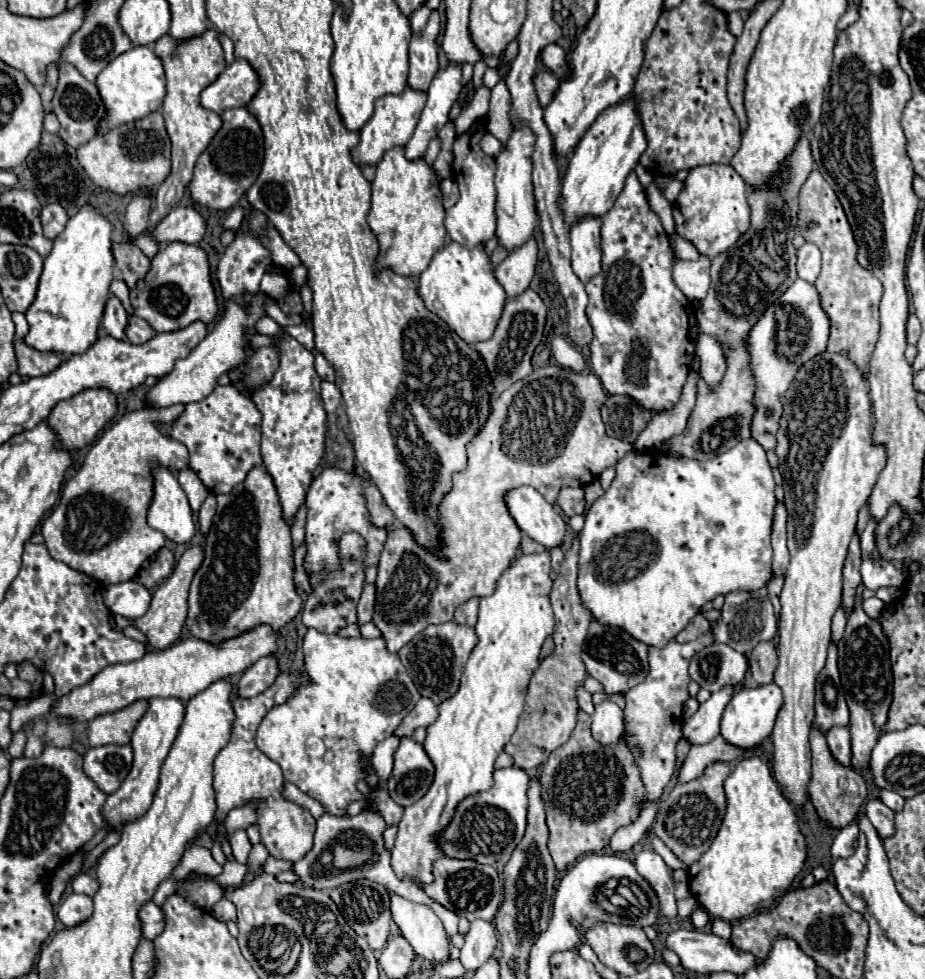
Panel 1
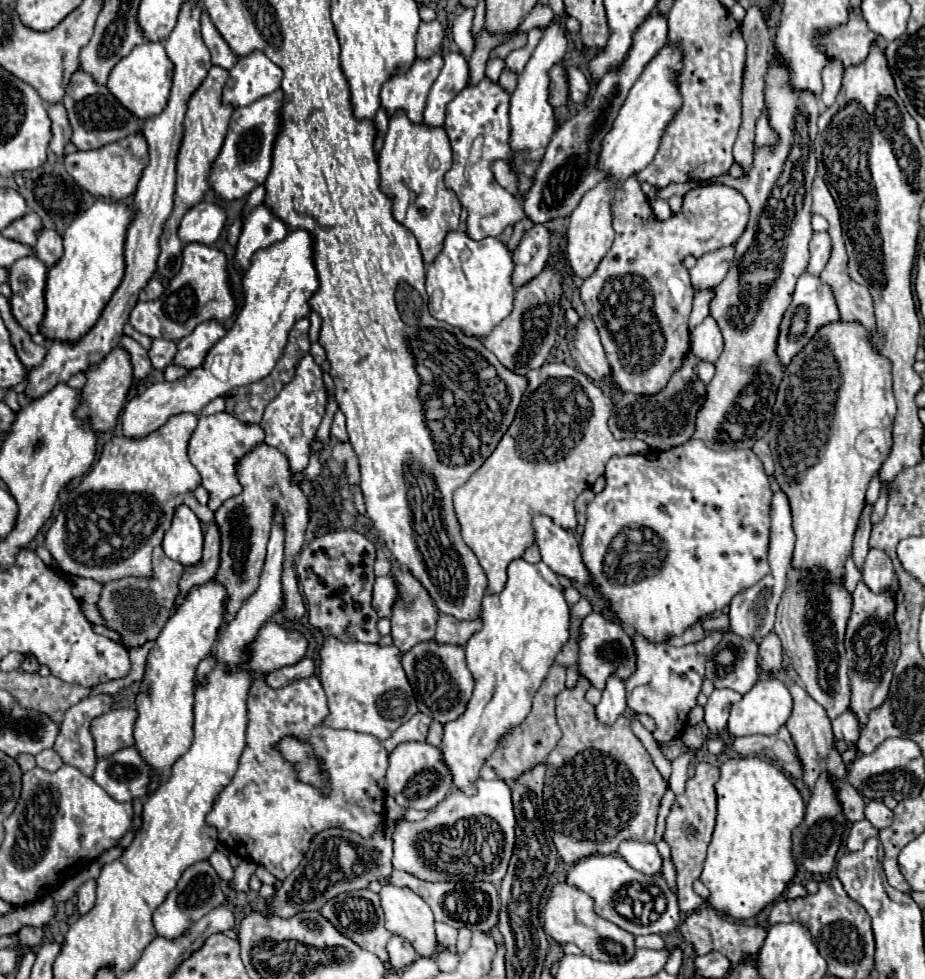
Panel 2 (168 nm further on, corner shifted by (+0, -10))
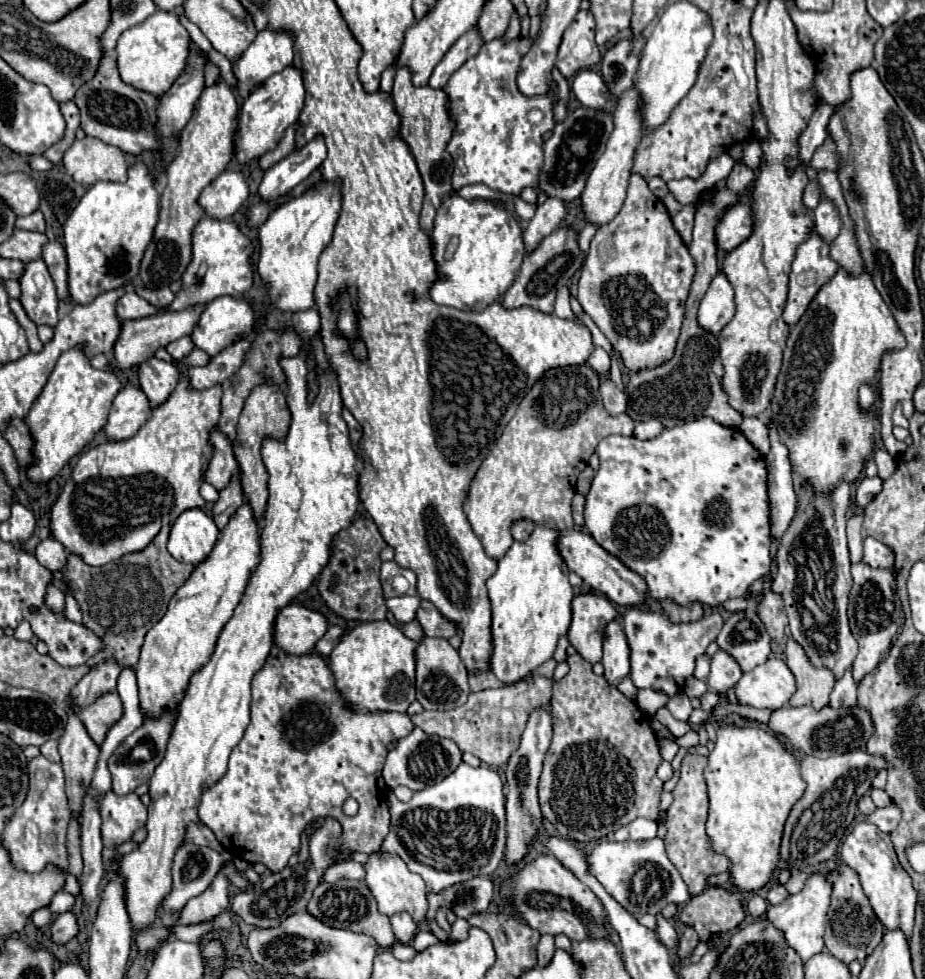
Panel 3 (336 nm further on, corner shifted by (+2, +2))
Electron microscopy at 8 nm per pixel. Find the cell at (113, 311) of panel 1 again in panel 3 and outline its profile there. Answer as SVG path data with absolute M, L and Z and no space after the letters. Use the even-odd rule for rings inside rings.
M150 358L142 362L138 376L140 376L142 392L150 400L150 408L156 408L158 404L166 402L170 392L180 382L180 372L172 364L158 358Z

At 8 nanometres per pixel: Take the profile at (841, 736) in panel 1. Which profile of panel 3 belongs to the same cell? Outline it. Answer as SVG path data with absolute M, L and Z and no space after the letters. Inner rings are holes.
M848 668L842 678L836 680L834 690L830 694L830 706L842 708L842 706L854 706L856 704L856 682L852 678L852 670Z

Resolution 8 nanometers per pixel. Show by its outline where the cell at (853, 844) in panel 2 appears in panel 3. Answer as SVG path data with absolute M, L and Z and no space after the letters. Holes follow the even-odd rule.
M892 802L890 806L880 808L880 810L876 810L874 814L870 814L866 820L872 822L872 824L876 824L876 826L880 826L882 832L892 832L892 830L898 826L900 818L902 818L902 812L900 812L900 808Z

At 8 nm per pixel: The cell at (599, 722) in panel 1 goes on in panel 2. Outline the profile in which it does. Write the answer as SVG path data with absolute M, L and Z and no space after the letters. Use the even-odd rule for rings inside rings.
M610 678L606 690L602 692L602 700L596 706L596 716L602 724L614 724L626 712L626 692L624 682L618 678Z

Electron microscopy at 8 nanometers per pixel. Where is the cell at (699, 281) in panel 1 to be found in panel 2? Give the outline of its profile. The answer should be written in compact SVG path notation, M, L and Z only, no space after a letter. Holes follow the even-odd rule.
M722 248L714 250L702 258L698 258L696 266L690 270L690 280L694 290L700 288L714 288L720 284L730 268L730 262L734 258L734 248Z

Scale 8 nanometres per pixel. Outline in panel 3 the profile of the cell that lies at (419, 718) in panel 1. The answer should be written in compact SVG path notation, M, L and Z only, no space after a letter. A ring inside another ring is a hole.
M316 652L304 656L286 654L284 658L270 656L266 666L252 680L252 722L248 732L232 750L228 772L202 792L198 808L200 822L216 834L226 852L248 864L260 862L272 872L286 868L290 856L300 852L306 824L324 816L332 816L342 824L340 848L366 854L376 852L390 824L388 788L382 780L382 766L388 754L386 746L408 736L412 730L414 724L408 714L356 712L348 708L334 684L332 670ZM346 798L354 798L360 804L360 812L354 818L342 812L342 802Z

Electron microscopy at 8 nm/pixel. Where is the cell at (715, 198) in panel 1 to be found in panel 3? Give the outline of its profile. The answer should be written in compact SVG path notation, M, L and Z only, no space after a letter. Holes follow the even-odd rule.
M632 174L622 210L616 214L616 218L602 224L590 242L590 250L578 280L576 298L584 312L602 330L602 334L612 342L614 350L620 352L626 368L654 368L670 360L670 356L674 354L680 326L684 320L684 302L688 298L694 272L694 260L680 234L674 230L664 204L652 194L648 182L642 176Z

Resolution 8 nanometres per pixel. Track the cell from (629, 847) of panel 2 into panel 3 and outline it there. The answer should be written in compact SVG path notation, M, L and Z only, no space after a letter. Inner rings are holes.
M638 818L616 830L616 840L650 840L656 836L656 822Z

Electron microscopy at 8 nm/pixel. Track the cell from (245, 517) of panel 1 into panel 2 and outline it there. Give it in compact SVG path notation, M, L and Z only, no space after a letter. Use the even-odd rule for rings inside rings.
M260 444L250 454L246 454L238 464L238 480L242 484L242 494L228 498L216 510L216 526L220 528L220 568L216 572L216 580L224 580L224 588L228 588L228 616L224 616L224 624L236 616L236 608L244 604L244 596L252 596L256 592L256 580L260 580L260 568L264 564L264 552L268 544L268 532L272 530L272 516L280 512L284 516L284 604L282 616L286 620L298 620L304 616L304 600L298 592L298 580L294 572L296 556L300 554L304 532L308 526L308 498L302 494L298 484L290 482L288 462L286 458L272 446Z

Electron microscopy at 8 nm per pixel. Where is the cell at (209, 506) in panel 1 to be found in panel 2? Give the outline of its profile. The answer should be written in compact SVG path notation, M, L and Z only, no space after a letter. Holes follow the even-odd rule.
M178 414L144 438L112 436L104 444L98 462L82 478L80 486L70 492L54 524L46 532L44 544L62 572L80 578L92 578L100 584L120 580L124 576L152 576L152 550L162 542L179 505L190 506L192 512L206 524L214 520L214 512L208 506L200 506L194 498L194 490L200 484L200 474L190 464L186 446L196 422L196 414Z

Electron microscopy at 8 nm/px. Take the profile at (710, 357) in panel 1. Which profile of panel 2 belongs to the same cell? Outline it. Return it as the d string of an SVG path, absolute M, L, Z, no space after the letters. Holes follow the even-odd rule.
M710 316L692 330L690 338L692 338L692 352L698 360L714 364L720 358L724 342L716 322Z

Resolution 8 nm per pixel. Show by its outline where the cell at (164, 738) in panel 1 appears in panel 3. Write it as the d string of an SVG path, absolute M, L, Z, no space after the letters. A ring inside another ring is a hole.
M244 502L220 532L212 554L194 568L186 584L174 594L164 618L146 634L136 666L140 708L144 716L158 716L168 706L178 706L190 676L200 670L214 650L222 624L230 620L246 584L260 560L260 526L254 510Z

